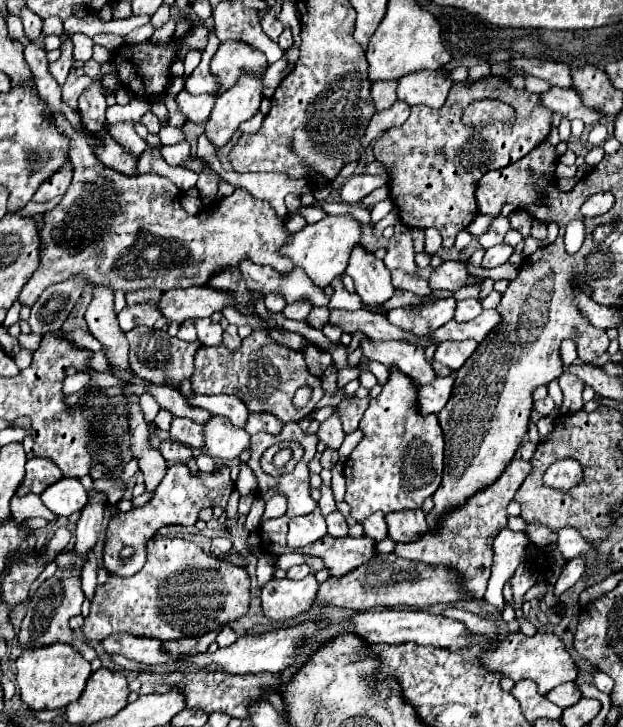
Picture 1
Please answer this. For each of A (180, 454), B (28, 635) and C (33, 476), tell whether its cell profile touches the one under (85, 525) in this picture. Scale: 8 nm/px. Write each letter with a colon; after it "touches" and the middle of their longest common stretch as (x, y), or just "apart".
A: apart
B: touches (71, 566)
C: apart

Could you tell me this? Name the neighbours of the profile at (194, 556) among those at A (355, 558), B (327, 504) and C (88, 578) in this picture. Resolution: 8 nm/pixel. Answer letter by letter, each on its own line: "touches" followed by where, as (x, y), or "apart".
A: apart
B: apart
C: touches (94, 593)

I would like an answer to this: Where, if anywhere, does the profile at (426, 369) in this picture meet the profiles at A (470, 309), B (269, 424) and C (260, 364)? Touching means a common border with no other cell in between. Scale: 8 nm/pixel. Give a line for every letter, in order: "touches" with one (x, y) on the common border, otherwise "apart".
A: apart
B: apart
C: apart

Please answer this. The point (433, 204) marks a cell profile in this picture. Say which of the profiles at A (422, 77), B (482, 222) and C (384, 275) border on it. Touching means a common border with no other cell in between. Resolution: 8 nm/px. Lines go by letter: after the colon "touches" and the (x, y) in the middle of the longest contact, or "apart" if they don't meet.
A: touches (431, 106)
B: touches (472, 221)
C: apart

